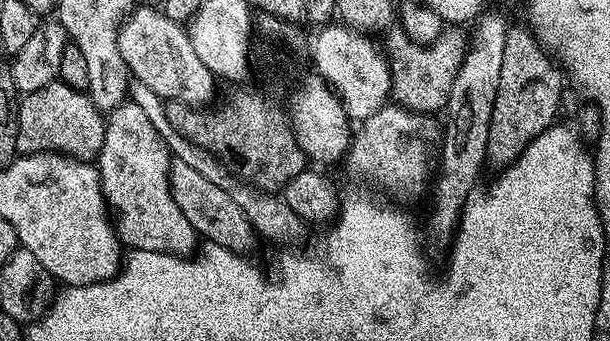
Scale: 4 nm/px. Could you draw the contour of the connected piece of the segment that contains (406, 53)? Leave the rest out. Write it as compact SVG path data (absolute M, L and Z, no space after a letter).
M404 30L396 31L389 36L389 52L387 48L389 71L393 74L392 99L411 112L440 113L446 107L456 72L464 60L466 33L464 36L461 30L445 30L438 40L432 40L429 44L416 44Z

